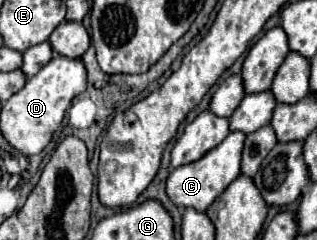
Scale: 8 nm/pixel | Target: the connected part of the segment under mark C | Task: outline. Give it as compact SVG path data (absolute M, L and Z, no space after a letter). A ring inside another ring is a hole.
M230 132L224 142L212 148L200 160L174 168L166 180L168 198L180 208L194 208L198 212L206 212L206 208L228 188L228 184L240 176L240 154L244 138L246 138L244 132Z

